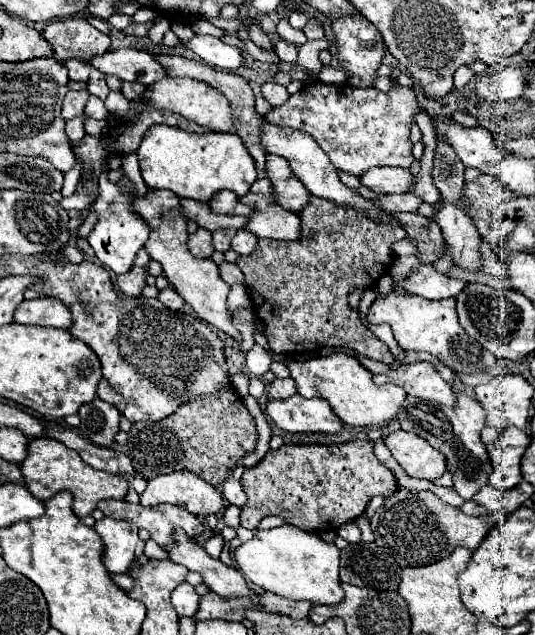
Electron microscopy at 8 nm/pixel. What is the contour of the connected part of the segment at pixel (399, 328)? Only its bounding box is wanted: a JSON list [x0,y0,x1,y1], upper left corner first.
[368,293,496,375]

